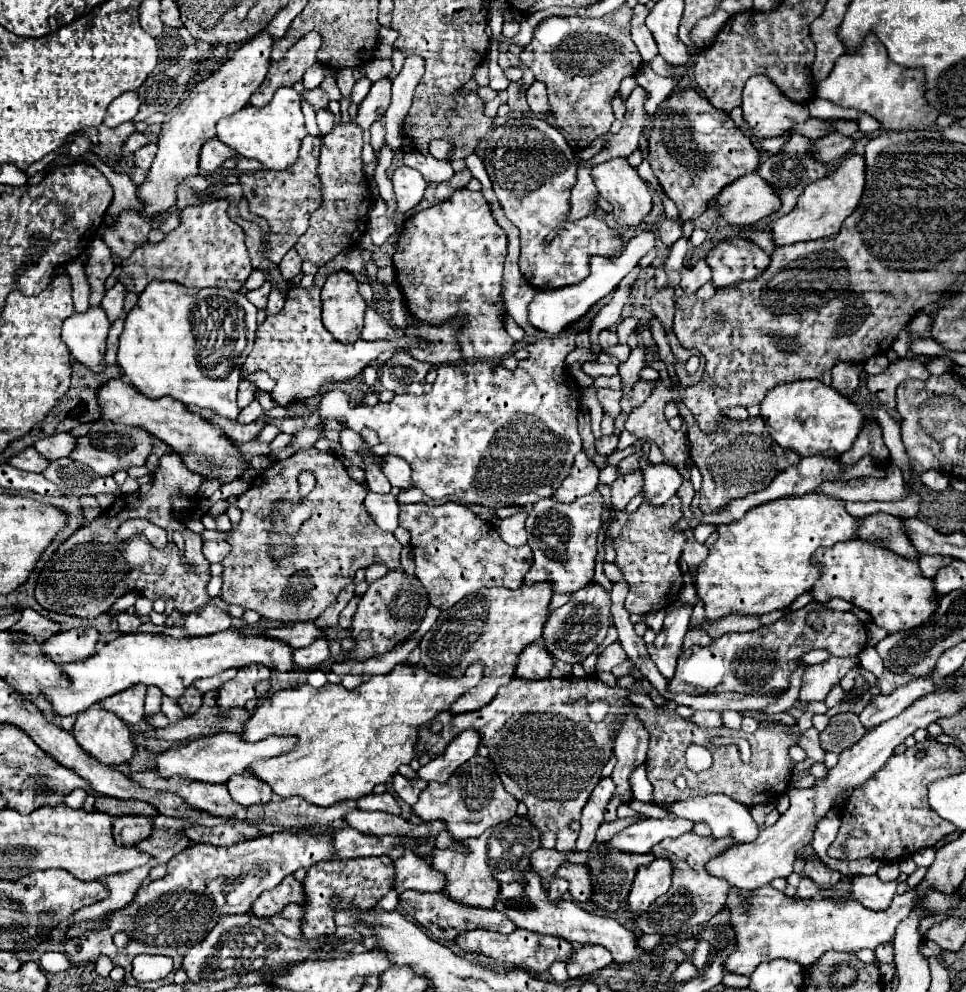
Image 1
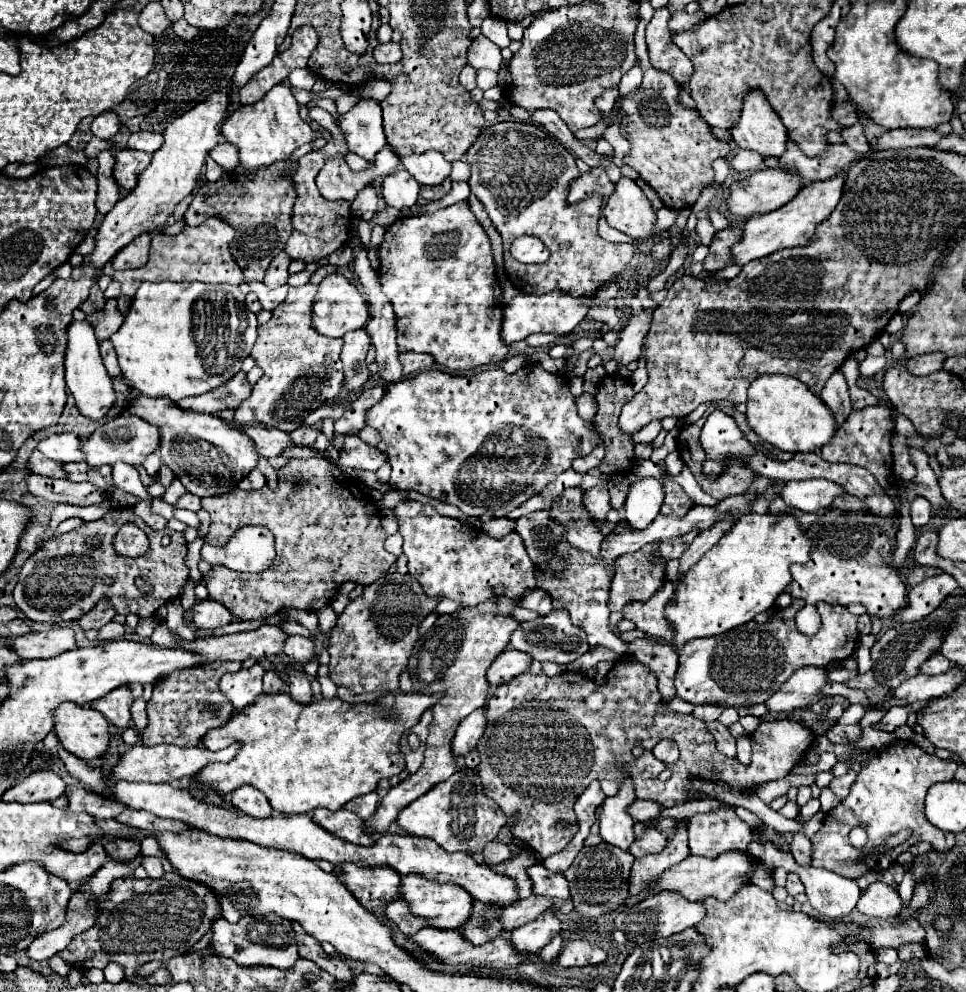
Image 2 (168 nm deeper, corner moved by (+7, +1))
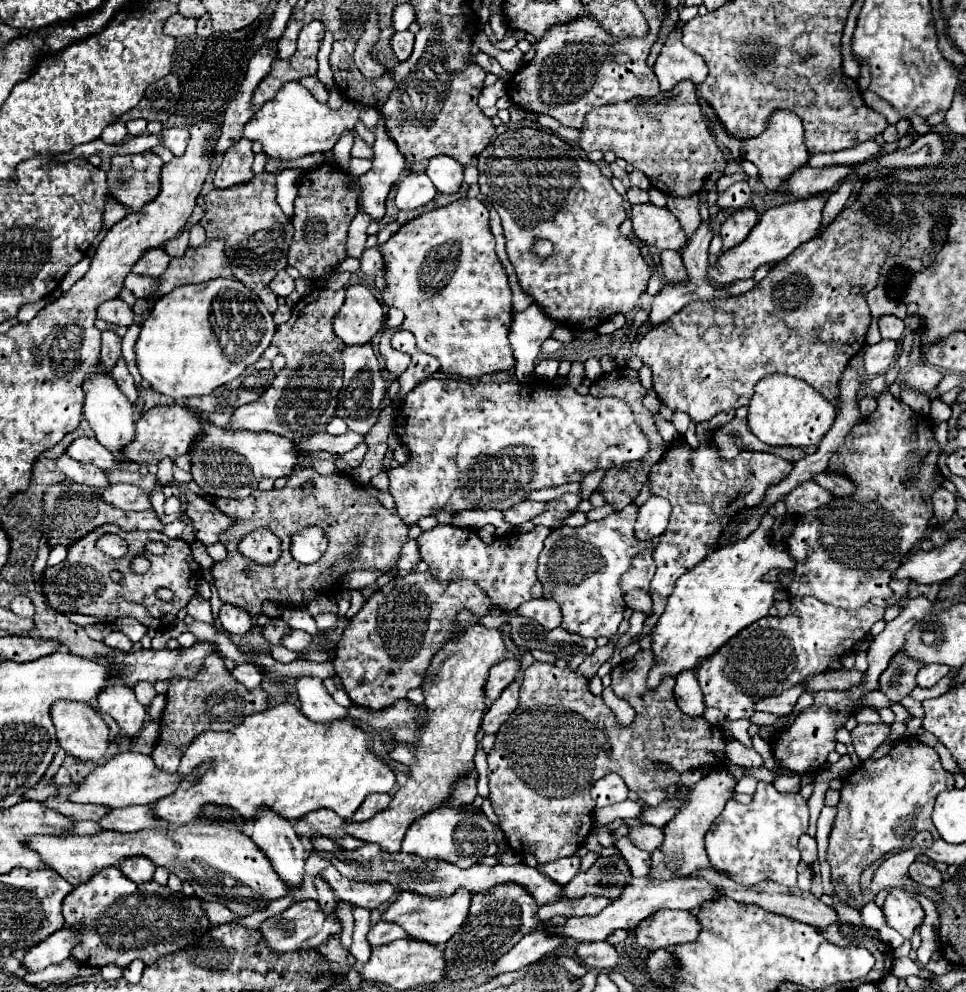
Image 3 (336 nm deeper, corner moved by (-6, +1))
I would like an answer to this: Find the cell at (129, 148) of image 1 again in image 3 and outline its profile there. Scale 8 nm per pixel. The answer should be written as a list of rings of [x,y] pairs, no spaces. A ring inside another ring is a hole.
[[[180,127],[180,129],[164,129],[164,137],[162,137],[162,143],[174,153],[174,155],[184,155],[186,151],[186,145],[190,138],[189,128]]]

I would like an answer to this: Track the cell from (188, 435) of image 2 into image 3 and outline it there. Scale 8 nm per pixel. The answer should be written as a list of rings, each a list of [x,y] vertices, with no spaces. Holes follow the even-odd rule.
[[[210,423],[204,425],[206,435],[200,435],[190,449],[192,475],[198,487],[202,487],[212,497],[244,499],[258,489],[262,477],[290,477],[300,463],[300,453],[296,445],[280,435],[272,433],[252,433],[252,431],[226,431]]]

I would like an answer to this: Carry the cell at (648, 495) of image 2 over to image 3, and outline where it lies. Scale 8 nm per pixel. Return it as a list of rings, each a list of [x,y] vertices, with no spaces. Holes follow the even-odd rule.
[[[650,497],[640,509],[638,519],[634,525],[634,537],[638,541],[650,541],[658,535],[662,535],[668,527],[670,517],[670,503],[662,497]]]

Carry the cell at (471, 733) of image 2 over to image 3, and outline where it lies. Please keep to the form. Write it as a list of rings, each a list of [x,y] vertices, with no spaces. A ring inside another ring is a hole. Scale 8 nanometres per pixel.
[[[514,679],[512,685],[508,685],[502,695],[492,703],[492,707],[484,715],[482,729],[486,733],[496,733],[500,725],[510,717],[510,713],[516,711],[518,705],[518,691],[520,691],[520,679]]]

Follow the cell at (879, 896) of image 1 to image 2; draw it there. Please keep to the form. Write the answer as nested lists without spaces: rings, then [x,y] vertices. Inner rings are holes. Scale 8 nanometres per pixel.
[[[875,881],[861,893],[857,911],[867,917],[891,919],[897,917],[901,911],[901,897],[895,887]]]

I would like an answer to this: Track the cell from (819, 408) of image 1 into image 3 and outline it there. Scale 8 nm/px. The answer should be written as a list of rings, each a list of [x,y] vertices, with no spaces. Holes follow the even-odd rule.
[[[774,373],[756,383],[756,391],[748,405],[746,423],[748,429],[766,445],[808,447],[822,441],[822,437],[830,431],[834,419],[836,407],[828,399],[824,399],[814,387],[800,379]]]

